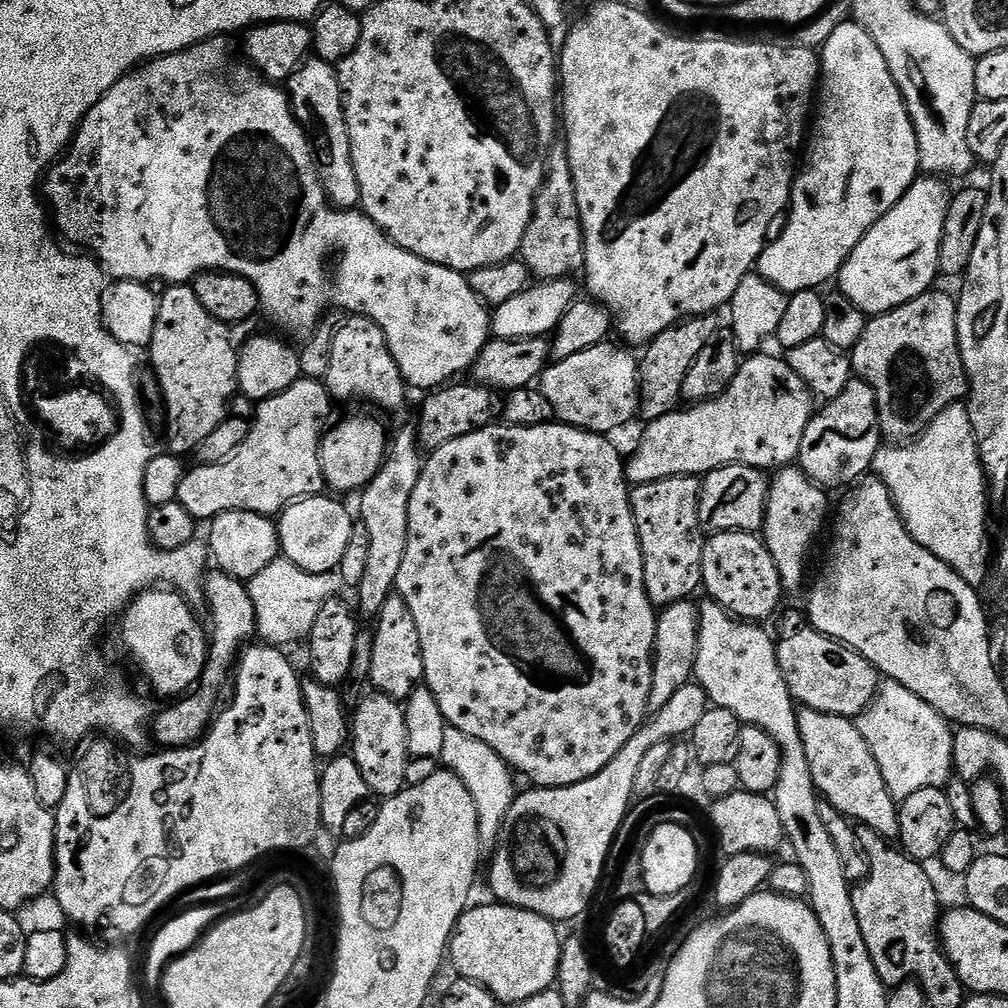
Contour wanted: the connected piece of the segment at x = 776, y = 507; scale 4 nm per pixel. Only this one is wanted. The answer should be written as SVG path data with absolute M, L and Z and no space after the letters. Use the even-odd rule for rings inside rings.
M798 466L781 468L771 477L762 539L770 550L770 558L774 558L774 566L778 566L785 593L796 592L804 584L804 575L808 572L808 555L811 554L824 523L827 520L829 523L830 520L828 496L829 493Z

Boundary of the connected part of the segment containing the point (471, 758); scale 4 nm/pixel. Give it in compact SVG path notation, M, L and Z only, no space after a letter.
M450 727L446 730L446 742L442 742L440 760L443 767L462 778L462 786L470 790L470 798L474 798L474 806L478 806L480 851L491 854L496 849L496 841L500 839L502 822L518 795L518 787L512 781L512 769L501 756L494 754L490 746L486 746L486 742L478 742L478 738L470 738L470 734L462 734L462 730Z

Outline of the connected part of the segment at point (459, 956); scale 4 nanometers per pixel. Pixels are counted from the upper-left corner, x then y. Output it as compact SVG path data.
M491 903L480 904L477 908L469 907L460 915L450 941L450 964L456 967L455 975L459 979L478 982L486 986L486 990L490 990L490 994L494 994L501 1005L514 1006L526 998L534 998L534 994L542 994L556 984L562 936L556 933L557 925L545 916L509 904Z

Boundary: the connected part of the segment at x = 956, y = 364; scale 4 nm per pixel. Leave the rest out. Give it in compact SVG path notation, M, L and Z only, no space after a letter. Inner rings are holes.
M929 290L922 293L918 298L906 302L894 310L883 312L880 316L871 317L866 326L866 330L862 334L862 338L858 338L858 346L852 349L850 353L850 359L855 375L868 383L874 390L876 409L878 410L878 422L880 423L880 435L888 442L911 442L919 438L919 436L930 426L930 422L934 422L934 418L938 418L938 414L942 414L942 410L946 410L951 404L961 403L968 394L968 375L962 366L962 354L960 353L960 347L958 346L956 301L951 295L948 297L946 293L936 291L937 290Z

